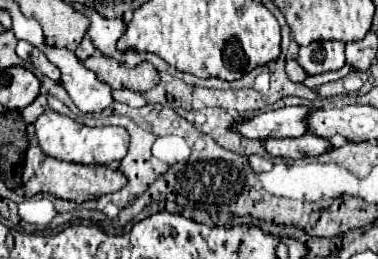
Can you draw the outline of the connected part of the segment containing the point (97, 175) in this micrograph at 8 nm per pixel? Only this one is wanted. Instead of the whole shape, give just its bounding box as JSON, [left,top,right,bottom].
[22,145,128,203]

